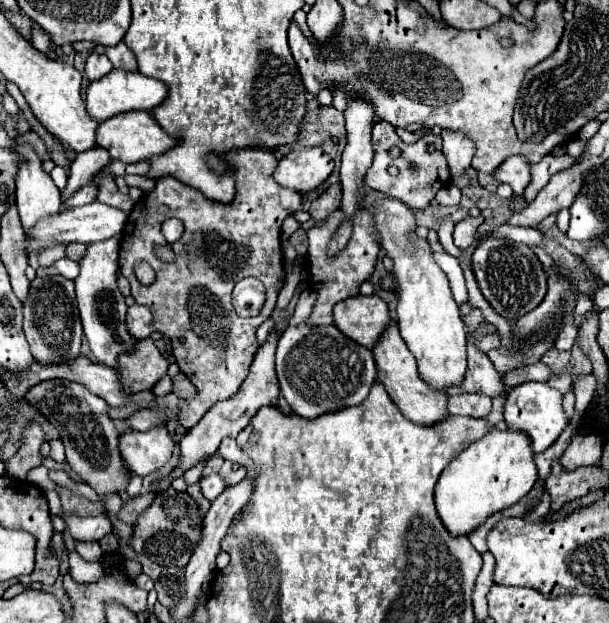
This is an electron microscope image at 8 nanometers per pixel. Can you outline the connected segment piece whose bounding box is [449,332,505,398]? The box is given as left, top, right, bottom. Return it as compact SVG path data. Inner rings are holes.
M473 332L467 334L467 360L469 368L463 384L449 388L449 394L485 394L489 398L505 394L505 384L501 382L503 376L493 368L487 354L477 350Z

